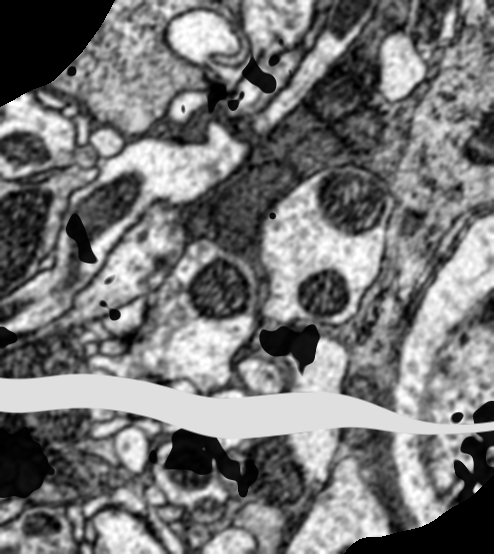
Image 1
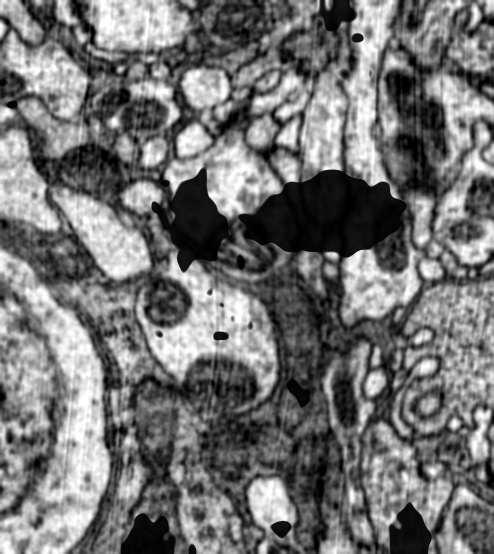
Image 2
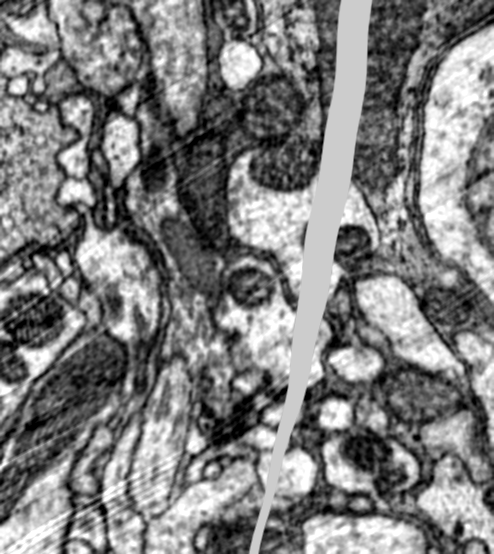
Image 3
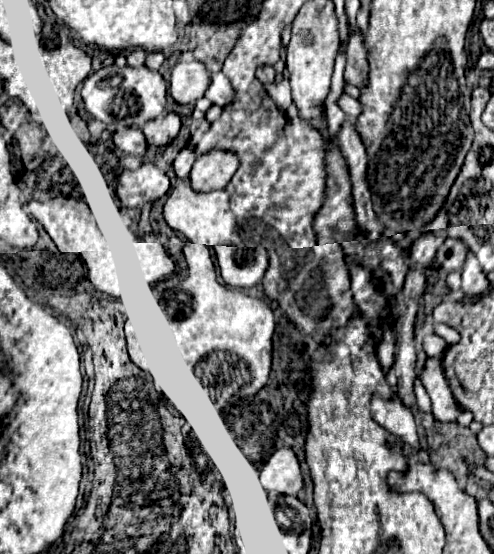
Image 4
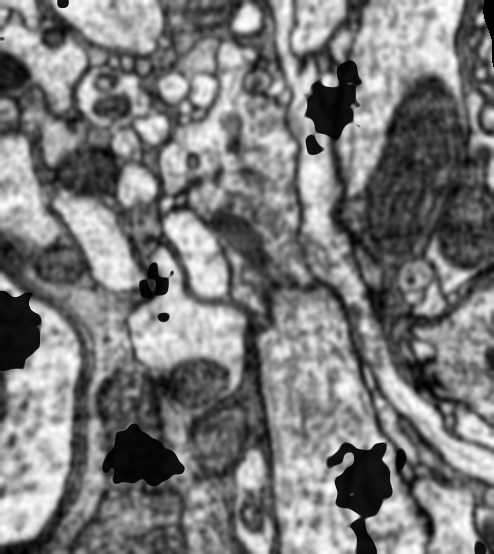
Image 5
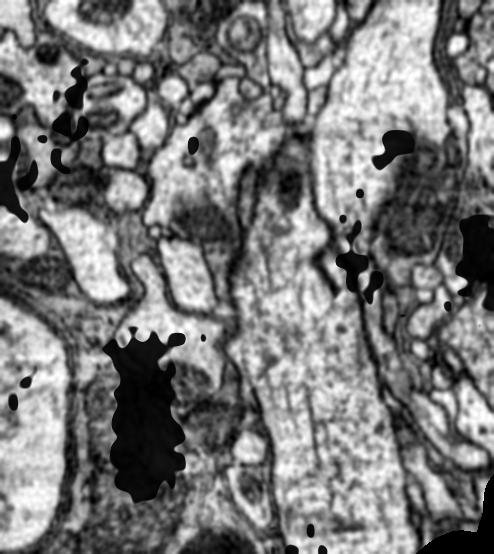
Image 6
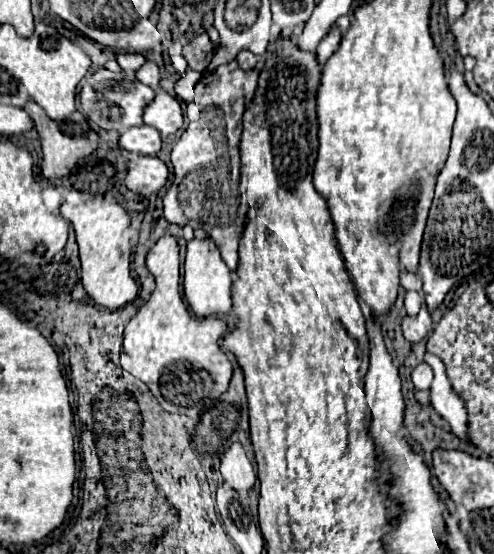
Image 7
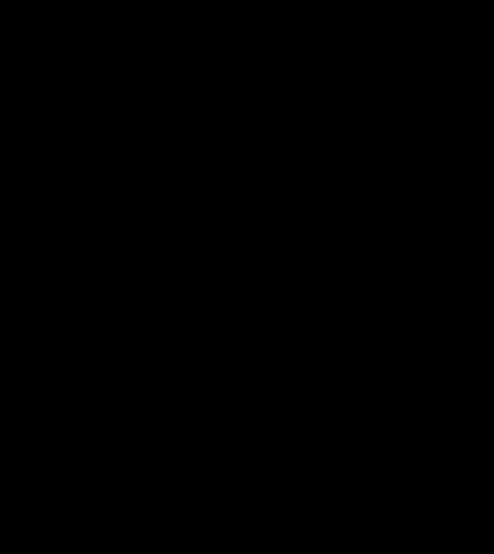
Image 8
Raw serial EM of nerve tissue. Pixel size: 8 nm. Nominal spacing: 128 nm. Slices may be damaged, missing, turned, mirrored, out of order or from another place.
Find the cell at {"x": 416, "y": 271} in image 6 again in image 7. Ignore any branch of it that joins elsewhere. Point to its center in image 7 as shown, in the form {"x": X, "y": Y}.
{"x": 409, "y": 281}

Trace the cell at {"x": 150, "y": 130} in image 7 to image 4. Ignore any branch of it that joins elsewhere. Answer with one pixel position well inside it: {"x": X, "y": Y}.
{"x": 130, "y": 140}

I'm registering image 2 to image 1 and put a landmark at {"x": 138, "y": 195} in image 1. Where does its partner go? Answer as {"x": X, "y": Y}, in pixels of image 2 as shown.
{"x": 378, "y": 249}

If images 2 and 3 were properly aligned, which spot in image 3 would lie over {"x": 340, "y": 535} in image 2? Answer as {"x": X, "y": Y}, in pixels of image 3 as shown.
{"x": 164, "y": 12}

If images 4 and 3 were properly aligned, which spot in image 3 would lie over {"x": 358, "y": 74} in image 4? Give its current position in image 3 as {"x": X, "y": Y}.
{"x": 108, "y": 462}

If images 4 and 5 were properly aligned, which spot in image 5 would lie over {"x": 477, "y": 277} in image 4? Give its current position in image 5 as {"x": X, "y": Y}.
{"x": 445, "y": 284}

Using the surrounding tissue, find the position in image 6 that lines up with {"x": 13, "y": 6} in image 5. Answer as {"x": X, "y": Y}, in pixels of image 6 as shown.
{"x": 9, "y": 25}

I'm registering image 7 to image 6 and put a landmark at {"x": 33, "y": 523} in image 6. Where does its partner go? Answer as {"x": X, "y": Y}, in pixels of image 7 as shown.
{"x": 55, "y": 520}

